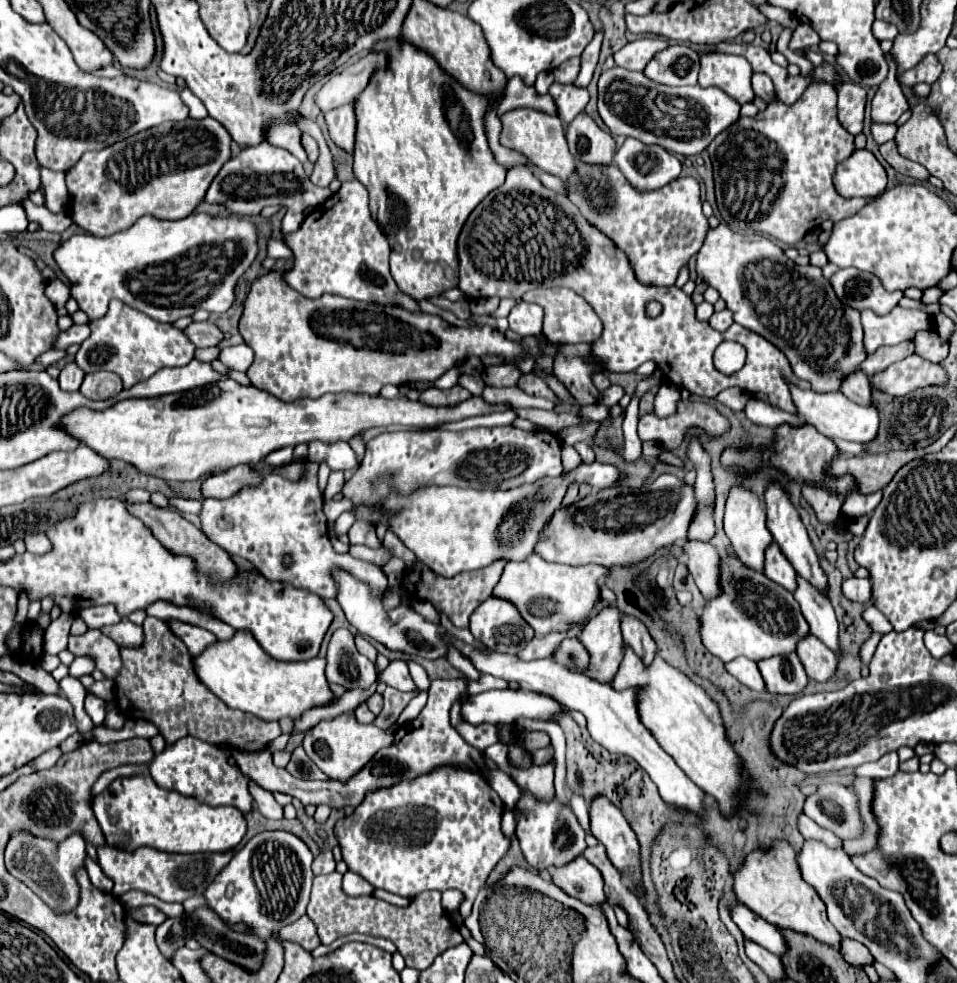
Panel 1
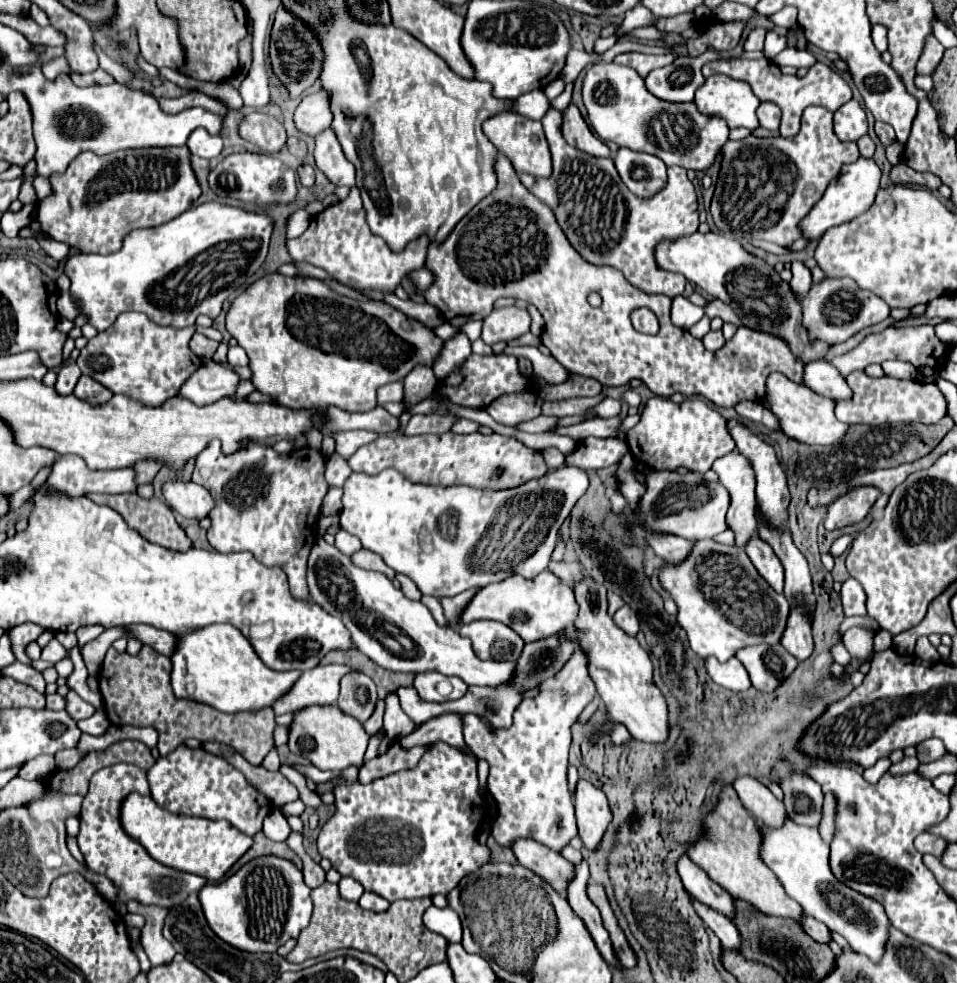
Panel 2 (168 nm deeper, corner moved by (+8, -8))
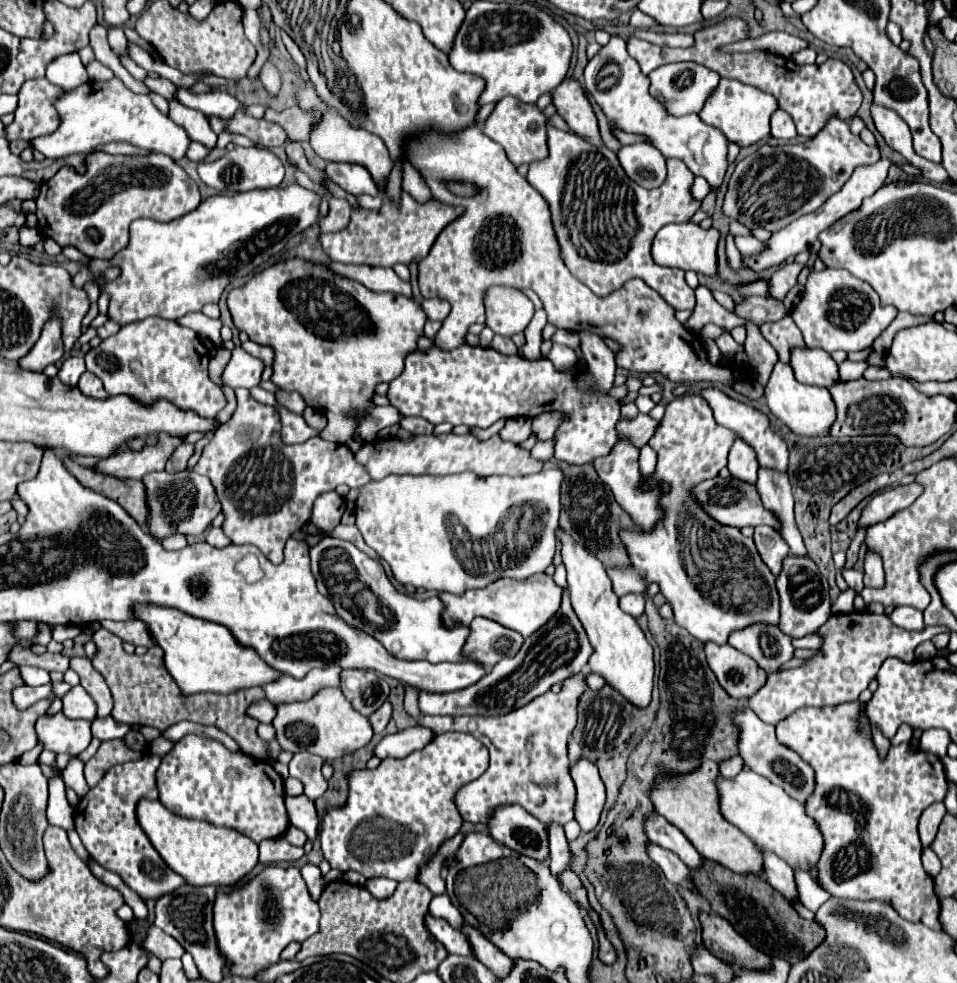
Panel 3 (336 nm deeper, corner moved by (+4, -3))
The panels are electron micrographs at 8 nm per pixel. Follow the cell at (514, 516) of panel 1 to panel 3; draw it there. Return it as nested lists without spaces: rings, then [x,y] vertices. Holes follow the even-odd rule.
[[[560,468],[520,478],[480,478],[472,472],[452,476],[390,474],[384,480],[372,480],[358,488],[354,510],[356,528],[362,532],[364,542],[390,564],[400,584],[464,594],[470,588],[484,588],[504,576],[530,578],[552,564],[556,528],[562,512],[562,480],[564,472],[560,472]],[[526,500],[534,508],[542,510],[544,528],[532,548],[504,548],[500,552],[500,542],[494,542],[496,530],[508,510],[512,506],[524,506]]]

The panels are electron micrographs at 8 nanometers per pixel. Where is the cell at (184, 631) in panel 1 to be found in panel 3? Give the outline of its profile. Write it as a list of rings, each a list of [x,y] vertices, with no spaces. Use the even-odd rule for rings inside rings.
[[[102,620],[100,622],[106,630],[114,632],[116,636],[120,636],[124,642],[130,642],[134,646],[146,646],[152,648],[156,646],[156,642],[152,640],[152,634],[148,630],[148,626],[140,620],[132,620],[132,622],[114,622],[114,620]]]

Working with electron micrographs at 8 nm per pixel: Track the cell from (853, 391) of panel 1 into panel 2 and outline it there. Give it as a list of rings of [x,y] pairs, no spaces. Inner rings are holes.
[[[826,359],[810,361],[804,367],[804,385],[808,389],[816,391],[818,395],[828,397],[828,399],[848,399],[848,397],[852,397],[852,391],[848,387],[846,379]]]

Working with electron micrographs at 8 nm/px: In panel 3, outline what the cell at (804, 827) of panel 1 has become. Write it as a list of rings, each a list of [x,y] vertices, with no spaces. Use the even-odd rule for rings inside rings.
[[[734,756],[734,758],[728,758],[728,760],[720,762],[720,772],[722,772],[724,778],[732,780],[732,778],[736,778],[736,774],[740,774],[742,766],[744,766],[744,762],[738,756]]]

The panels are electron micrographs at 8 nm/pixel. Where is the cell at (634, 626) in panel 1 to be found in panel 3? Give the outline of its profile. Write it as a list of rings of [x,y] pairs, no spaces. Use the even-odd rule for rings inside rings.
[[[642,594],[624,596],[624,598],[620,598],[620,608],[622,608],[626,614],[638,618],[638,616],[644,614],[644,596],[642,596]]]

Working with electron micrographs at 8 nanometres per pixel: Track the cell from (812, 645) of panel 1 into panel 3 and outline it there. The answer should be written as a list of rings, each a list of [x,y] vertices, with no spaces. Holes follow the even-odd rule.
[[[788,556],[784,560],[784,572],[780,572],[776,580],[780,592],[780,630],[790,638],[802,638],[806,634],[816,632],[824,620],[830,616],[830,598],[828,598],[828,582],[820,576],[816,564],[810,558]]]

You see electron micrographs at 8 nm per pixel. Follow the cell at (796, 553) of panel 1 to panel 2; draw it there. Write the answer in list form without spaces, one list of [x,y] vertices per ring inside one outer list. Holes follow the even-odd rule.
[[[728,419],[726,425],[728,425],[728,431],[730,431],[732,439],[736,441],[738,451],[752,461],[752,469],[756,473],[756,499],[758,499],[758,505],[762,509],[762,515],[768,519],[768,523],[772,527],[778,527],[778,529],[786,527],[788,525],[788,513],[786,513],[786,509],[788,509],[788,503],[790,503],[790,493],[788,493],[788,485],[786,485],[786,473],[780,467],[780,461],[776,457],[774,447],[768,445],[768,443],[764,443],[762,439],[758,439],[748,427],[744,427],[736,419]]]

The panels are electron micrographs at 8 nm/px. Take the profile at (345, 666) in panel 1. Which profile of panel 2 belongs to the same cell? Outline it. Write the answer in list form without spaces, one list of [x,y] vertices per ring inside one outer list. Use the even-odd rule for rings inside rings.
[[[344,675],[340,681],[340,697],[338,697],[338,707],[356,717],[360,723],[364,723],[378,701],[378,691],[376,691],[376,683],[362,683],[362,687],[356,687],[350,679],[350,675]]]

